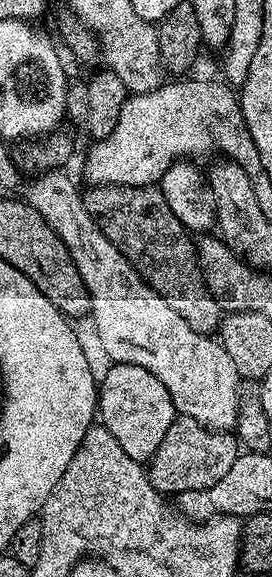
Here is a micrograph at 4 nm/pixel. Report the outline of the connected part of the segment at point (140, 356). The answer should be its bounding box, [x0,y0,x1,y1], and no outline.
[25,170,241,432]

